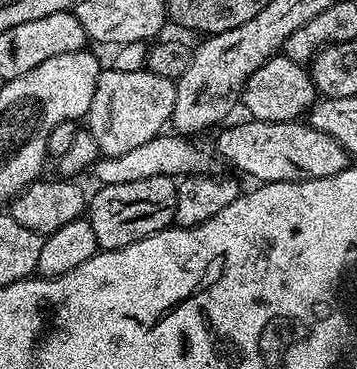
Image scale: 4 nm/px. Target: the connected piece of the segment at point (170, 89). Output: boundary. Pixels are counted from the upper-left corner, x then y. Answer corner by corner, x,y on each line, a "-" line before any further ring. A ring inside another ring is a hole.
145,68
114,69
118,70
103,69
88,115
88,129
92,140
96,140
98,153
108,158
129,152
139,144
148,144
148,140
163,133
176,104
174,80
165,79
164,76
158,76

